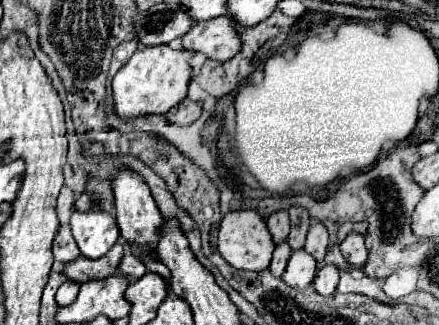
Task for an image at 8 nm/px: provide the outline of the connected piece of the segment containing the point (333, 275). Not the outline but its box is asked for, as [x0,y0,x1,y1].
[314,264,338,296]

